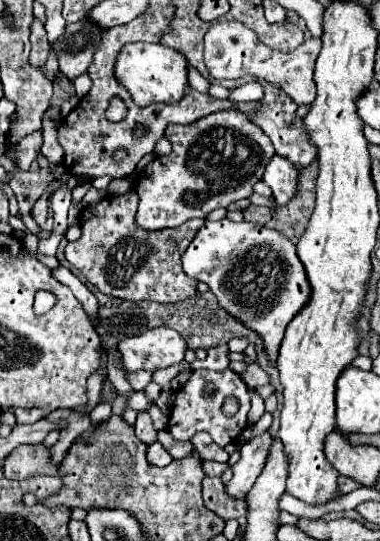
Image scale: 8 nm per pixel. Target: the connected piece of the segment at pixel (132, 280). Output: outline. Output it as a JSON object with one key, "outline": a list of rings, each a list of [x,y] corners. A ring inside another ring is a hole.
{"outline":[[[134,189],[124,195],[106,195],[98,205],[82,209],[82,217],[80,217],[82,237],[78,241],[66,245],[66,249],[64,249],[66,261],[72,263],[76,269],[80,269],[80,273],[98,291],[102,291],[110,297],[128,299],[128,301],[152,299],[158,303],[174,303],[174,301],[194,297],[196,295],[196,281],[190,279],[182,271],[180,255],[186,251],[186,247],[194,239],[196,231],[204,225],[204,219],[190,219],[184,225],[174,227],[174,229],[160,229],[160,231],[146,233],[146,229],[138,229],[138,225],[136,225],[136,209],[138,209],[138,195]]]}

